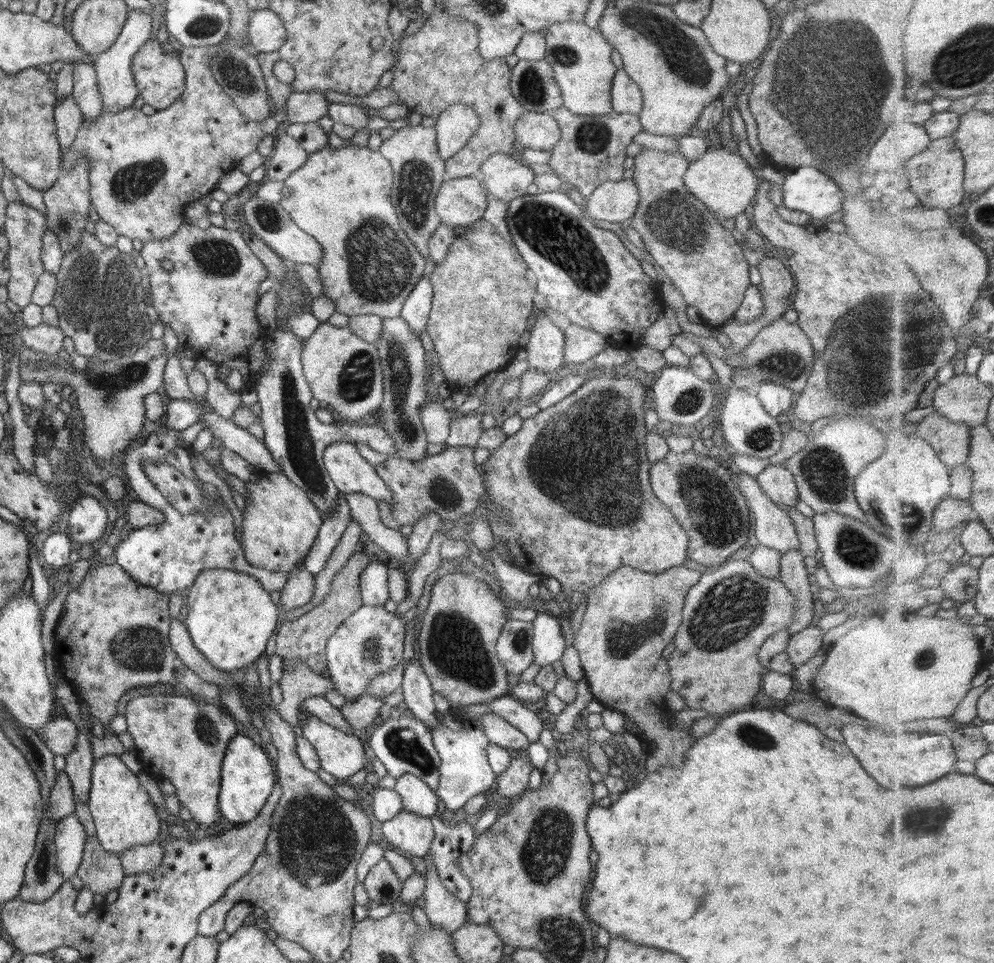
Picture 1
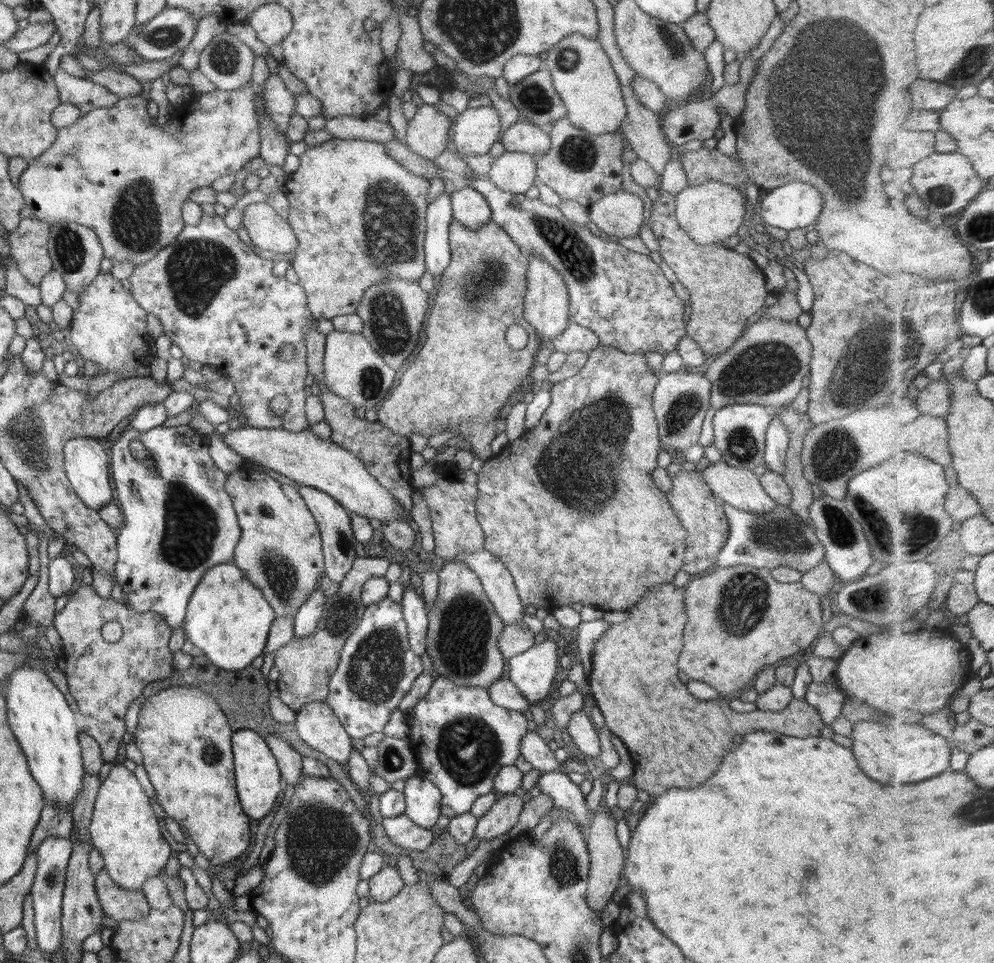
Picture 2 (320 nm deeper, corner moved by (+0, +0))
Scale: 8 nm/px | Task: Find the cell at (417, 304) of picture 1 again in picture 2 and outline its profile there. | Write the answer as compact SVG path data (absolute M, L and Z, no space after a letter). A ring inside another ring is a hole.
M446 191L427 206L426 234L423 242L425 252L425 265L433 279L441 275L451 261L449 245L449 226L453 221L452 204Z

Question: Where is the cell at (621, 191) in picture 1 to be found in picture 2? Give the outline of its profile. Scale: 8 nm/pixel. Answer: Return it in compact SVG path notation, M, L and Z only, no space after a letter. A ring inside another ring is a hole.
M623 189L600 198L588 208L592 227L609 239L637 236L643 226L644 202Z

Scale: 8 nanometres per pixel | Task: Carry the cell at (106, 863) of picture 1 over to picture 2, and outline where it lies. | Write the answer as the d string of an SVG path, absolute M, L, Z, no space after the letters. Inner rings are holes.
M102 869L95 876L96 894L103 914L120 920L142 920L149 915L150 905L141 890L126 890L118 886Z

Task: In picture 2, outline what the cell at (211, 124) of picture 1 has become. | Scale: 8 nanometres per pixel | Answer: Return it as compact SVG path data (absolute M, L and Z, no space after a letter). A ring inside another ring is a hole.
M248 82L242 90L222 91L216 90L211 94L194 94L194 98L180 110L176 110L171 115L170 122L166 123L162 129L152 124L152 117L148 114L148 98L146 95L136 95L134 97L126 97L118 100L116 105L111 108L98 108L94 111L82 115L81 118L69 128L58 129L56 141L42 155L27 163L27 167L20 175L18 187L23 194L25 206L38 218L38 220L52 225L54 223L70 223L81 224L87 226L98 236L100 244L103 248L103 255L114 262L122 262L129 260L136 264L144 264L152 260L154 256L172 244L177 236L185 227L182 217L182 206L186 200L189 200L188 194L195 188L201 186L211 186L211 184L221 176L233 174L241 170L249 160L259 156L260 153L260 134L258 132L259 122L256 118L255 103L253 102L254 90L252 90L252 82Z

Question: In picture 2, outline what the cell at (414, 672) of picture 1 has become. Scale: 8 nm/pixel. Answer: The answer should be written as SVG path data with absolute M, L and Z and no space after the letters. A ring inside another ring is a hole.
M410 585L404 589L404 596L401 606L404 621L407 625L407 633L410 643L410 650L414 654L424 654L426 651L427 630L429 626L428 606Z

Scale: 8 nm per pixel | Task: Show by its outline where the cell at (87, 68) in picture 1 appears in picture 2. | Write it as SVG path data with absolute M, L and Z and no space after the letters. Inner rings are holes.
M61 68L54 74L53 81L59 93L59 102L78 107L82 115L98 108L111 108L119 100L104 86L92 80L71 76Z

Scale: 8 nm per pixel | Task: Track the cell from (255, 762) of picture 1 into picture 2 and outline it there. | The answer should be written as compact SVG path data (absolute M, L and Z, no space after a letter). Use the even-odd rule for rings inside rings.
M250 729L233 731L231 743L237 795L240 804L246 816L249 816L250 819L261 820L273 810L279 794L285 787L276 757L272 754L264 738Z

